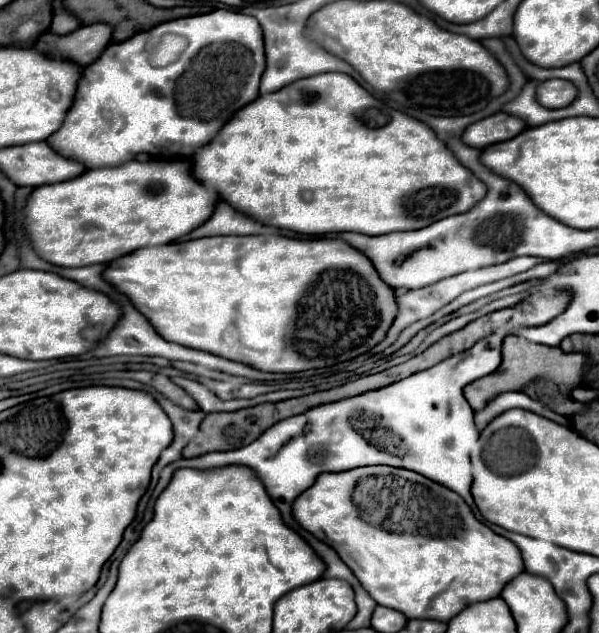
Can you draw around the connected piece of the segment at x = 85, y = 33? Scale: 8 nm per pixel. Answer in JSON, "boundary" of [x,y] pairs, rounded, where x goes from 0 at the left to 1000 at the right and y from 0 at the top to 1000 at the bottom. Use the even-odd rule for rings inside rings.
{"boundary":[[[155,36],[139,39],[129,49],[95,58],[85,52],[72,52],[62,62],[62,77],[75,84],[105,87],[135,106],[145,106],[165,93],[165,87],[175,81],[189,55],[189,43],[182,36]]]}

